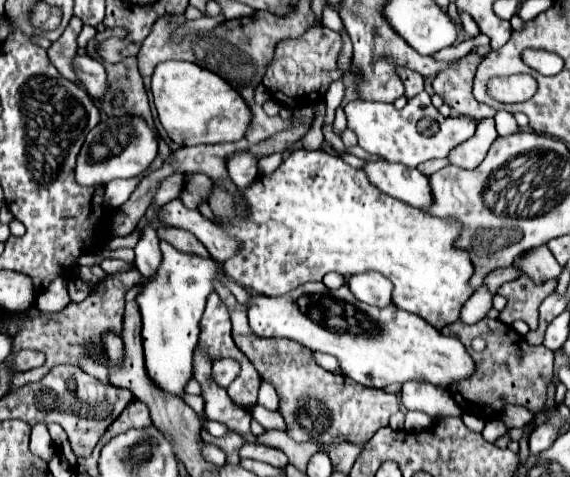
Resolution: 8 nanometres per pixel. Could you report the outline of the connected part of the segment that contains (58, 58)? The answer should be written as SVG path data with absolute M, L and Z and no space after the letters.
M71 18L67 30L61 34L61 38L57 42L53 42L51 50L49 52L49 60L51 64L65 76L69 78L71 82L75 82L75 74L73 74L73 68L71 68L71 58L73 54L77 52L77 36L81 32L81 20L79 18Z

